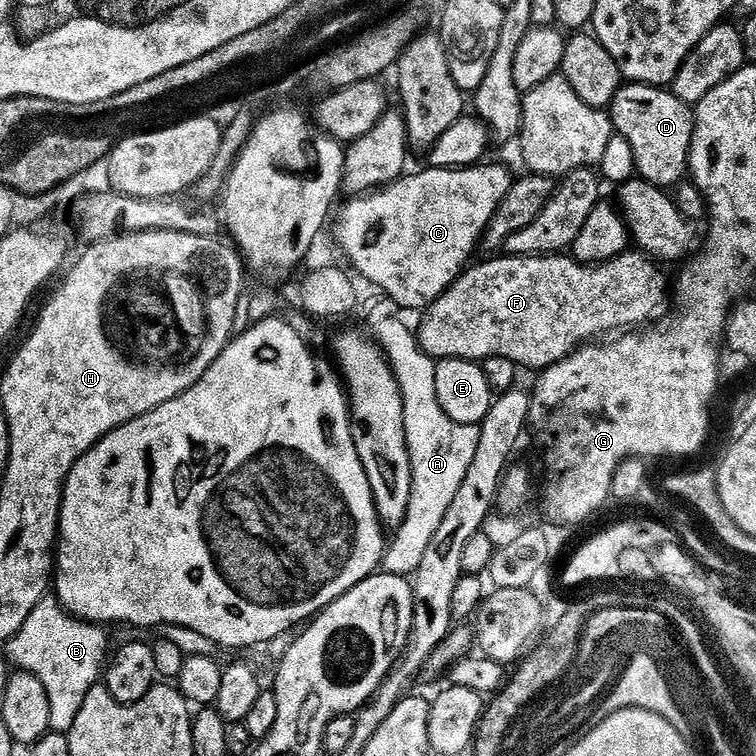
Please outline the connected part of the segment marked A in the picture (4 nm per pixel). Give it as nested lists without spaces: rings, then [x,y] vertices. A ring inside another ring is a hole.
[[[384,318],[377,322],[372,329],[376,342],[384,350],[384,354],[392,367],[392,372],[399,383],[400,393],[403,396],[403,424],[406,430],[407,449],[410,450],[411,460],[411,496],[407,507],[406,518],[395,529],[396,536],[389,543],[384,557],[381,560],[381,571],[392,576],[409,577],[415,575],[419,568],[432,538],[442,526],[442,519],[446,518],[446,512],[450,508],[454,498],[458,494],[458,488],[462,486],[462,480],[466,478],[466,472],[470,470],[470,462],[474,462],[474,450],[478,450],[480,438],[479,427],[475,424],[459,424],[441,408],[435,389],[435,375],[437,374],[437,361],[425,354],[420,348],[419,337],[400,320],[396,318]]]

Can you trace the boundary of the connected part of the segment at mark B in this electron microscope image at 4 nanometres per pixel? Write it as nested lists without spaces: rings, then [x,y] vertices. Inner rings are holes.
[[[45,598],[30,610],[30,618],[22,622],[22,630],[7,641],[7,659],[17,669],[34,674],[46,686],[46,698],[50,698],[49,729],[67,733],[74,726],[74,718],[86,702],[86,694],[97,687],[106,664],[108,636],[103,627],[80,620],[61,606],[55,598]]]

